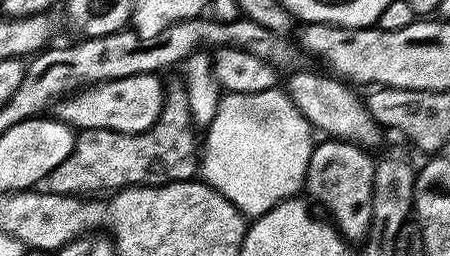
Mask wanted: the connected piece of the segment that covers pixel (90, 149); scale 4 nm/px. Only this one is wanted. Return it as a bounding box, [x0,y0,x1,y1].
[48,83,200,196]

